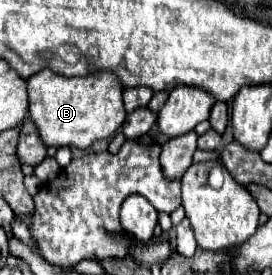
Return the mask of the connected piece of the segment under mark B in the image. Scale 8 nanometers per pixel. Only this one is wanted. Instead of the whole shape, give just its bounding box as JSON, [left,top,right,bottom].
[28,68,126,150]

